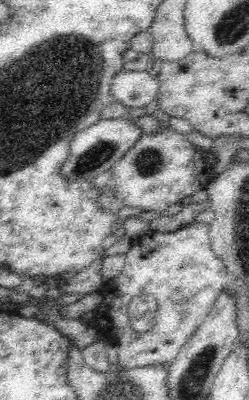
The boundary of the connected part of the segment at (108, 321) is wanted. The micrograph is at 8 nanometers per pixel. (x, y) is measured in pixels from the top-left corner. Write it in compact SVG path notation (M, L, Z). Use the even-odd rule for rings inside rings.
M192 222L173 232L154 232L142 234L131 239L131 248L126 252L126 263L118 277L114 277L102 289L103 299L96 309L94 326L101 335L118 345L118 367L138 369L142 367L164 367L172 364L182 347L190 340L196 329L215 304L216 298L227 287L229 277L223 261L212 252L209 238L209 224ZM148 295L157 302L154 326L145 332L132 329L127 320L127 307L132 297Z

